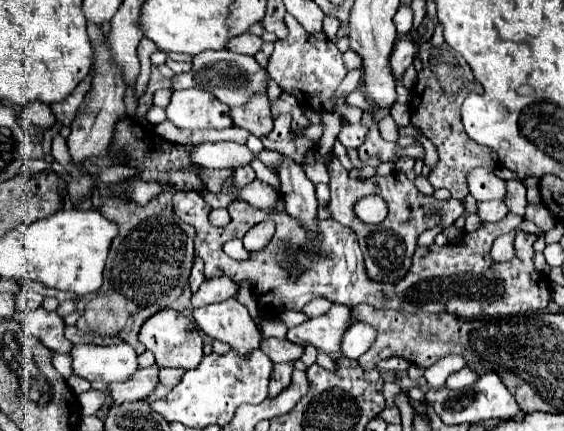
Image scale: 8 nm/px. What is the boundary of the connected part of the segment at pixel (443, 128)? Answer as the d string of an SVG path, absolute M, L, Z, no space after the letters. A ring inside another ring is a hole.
M437 25L433 37L421 45L419 59L423 63L423 69L419 73L419 81L413 89L411 123L421 127L423 133L427 135L427 139L431 139L439 151L439 163L437 163L437 169L433 169L429 173L429 181L433 187L449 189L453 199L463 199L469 195L467 193L467 171L471 171L475 167L495 171L495 167L497 167L497 155L489 147L479 145L473 139L469 139L467 133L463 131L461 105L471 87L471 83L469 83L471 77L467 75L467 73L471 73L471 69L465 63L465 59L447 45L441 25Z

